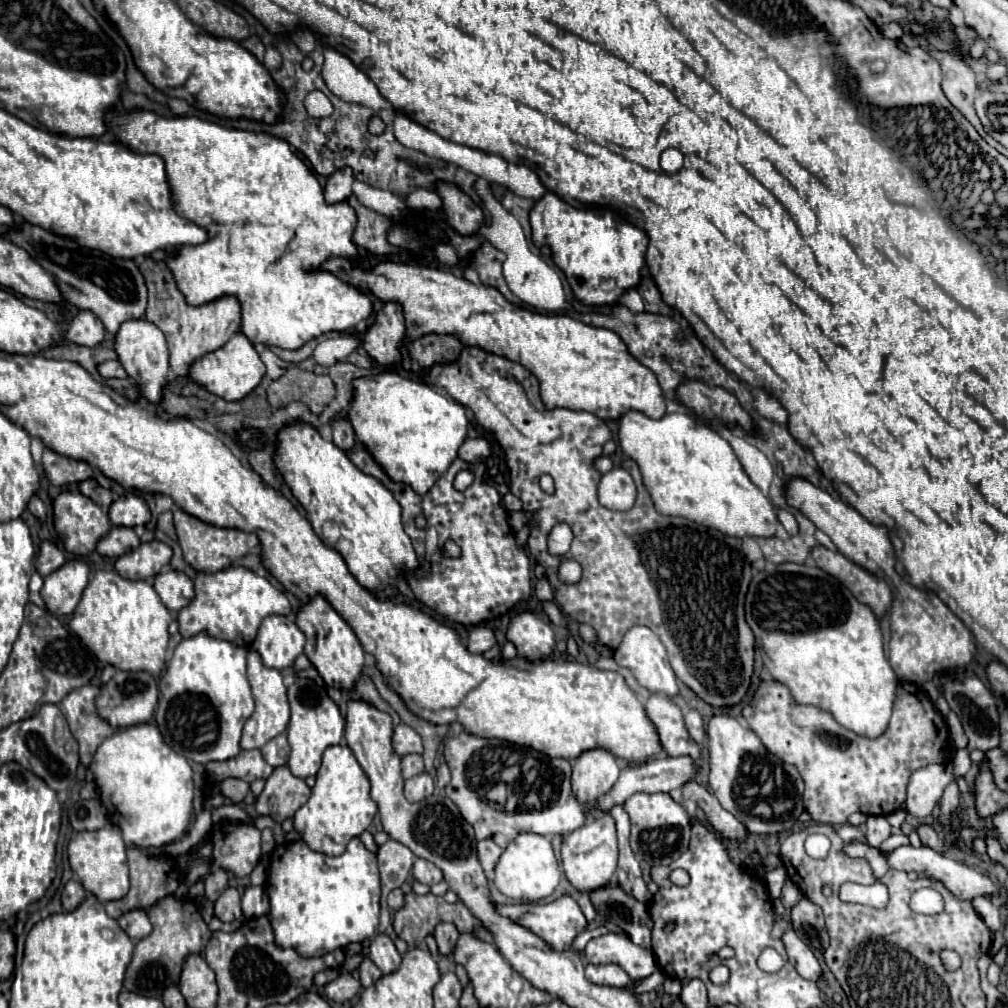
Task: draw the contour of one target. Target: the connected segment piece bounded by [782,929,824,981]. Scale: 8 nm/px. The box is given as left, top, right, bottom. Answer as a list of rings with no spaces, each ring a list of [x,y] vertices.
[[[792,929],[782,935],[782,941],[788,951],[788,961],[792,961],[792,965],[800,973],[800,977],[804,977],[808,981],[820,981],[824,971],[822,971],[818,959],[814,957],[814,953],[808,949],[808,945],[804,945]]]

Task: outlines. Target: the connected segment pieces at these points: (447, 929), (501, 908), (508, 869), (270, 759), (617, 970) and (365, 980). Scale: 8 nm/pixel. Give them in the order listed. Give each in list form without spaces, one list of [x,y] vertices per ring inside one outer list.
[[[440,923],[436,927],[436,943],[438,943],[438,951],[442,957],[450,957],[454,953],[454,947],[456,947],[456,941],[460,937],[460,933],[456,931],[456,927],[452,923]]]
[[[560,897],[552,903],[520,903],[520,905],[496,905],[496,911],[502,917],[508,917],[510,921],[516,921],[518,925],[524,925],[532,933],[536,933],[542,941],[546,941],[556,951],[568,951],[572,947],[572,941],[578,933],[584,931],[586,919],[578,907],[578,903],[572,897]]]
[[[522,833],[504,849],[500,861],[496,863],[494,885],[506,897],[518,901],[540,901],[554,893],[554,889],[560,885],[560,879],[562,879],[562,869],[558,865],[550,841],[536,833]]]
[[[282,733],[282,735],[274,737],[272,741],[268,741],[260,751],[262,751],[262,757],[268,765],[272,765],[272,767],[286,765],[288,755],[290,755],[290,745],[286,741],[286,733]]]
[[[586,965],[586,977],[590,983],[594,985],[608,985],[608,987],[628,987],[630,985],[630,977],[626,975],[626,971],[618,965]]]
[[[364,959],[362,965],[360,965],[360,983],[362,983],[362,987],[366,989],[368,985],[374,985],[380,977],[382,977],[382,971],[370,959]]]

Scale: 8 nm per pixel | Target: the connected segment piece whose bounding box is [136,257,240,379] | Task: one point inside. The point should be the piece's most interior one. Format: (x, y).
(191, 332)

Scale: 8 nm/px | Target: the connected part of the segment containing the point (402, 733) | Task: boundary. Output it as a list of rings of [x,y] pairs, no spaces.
[[[400,723],[394,727],[394,739],[392,739],[392,745],[394,745],[394,751],[404,757],[408,753],[422,753],[424,747],[422,747],[422,737],[408,725]]]

